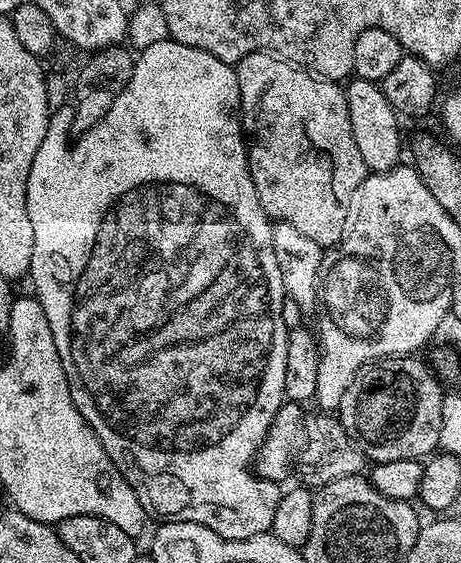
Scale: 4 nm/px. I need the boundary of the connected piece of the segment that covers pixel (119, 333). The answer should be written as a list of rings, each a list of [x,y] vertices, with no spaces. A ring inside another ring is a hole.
[[[175,41],[151,44],[151,48],[140,51],[136,55],[133,64],[133,75],[130,76],[126,86],[116,91],[114,100],[107,106],[103,120],[95,124],[96,130],[90,138],[77,145],[73,154],[68,154],[67,144],[63,140],[63,132],[56,125],[49,125],[47,136],[43,136],[43,144],[39,144],[39,152],[35,152],[35,160],[31,164],[31,176],[27,176],[27,216],[31,220],[31,228],[35,231],[35,244],[31,252],[31,264],[29,265],[28,277],[33,278],[32,293],[39,300],[43,312],[47,316],[47,324],[51,324],[51,336],[55,336],[55,348],[59,352],[59,360],[63,364],[63,372],[67,372],[67,384],[71,388],[71,400],[75,408],[79,408],[81,415],[91,424],[95,436],[103,444],[107,456],[119,468],[119,472],[131,484],[135,496],[139,496],[139,504],[143,504],[146,515],[157,517],[157,520],[167,522],[194,522],[211,528],[219,536],[224,538],[250,538],[252,534],[262,533],[266,529],[266,519],[257,518],[265,510],[264,485],[259,484],[259,479],[251,469],[253,457],[257,455],[258,448],[269,431],[269,425],[279,412],[282,402],[286,401],[285,389],[283,388],[283,367],[287,360],[287,336],[288,328],[283,324],[283,300],[286,298],[283,288],[283,276],[279,276],[279,264],[275,264],[275,248],[273,247],[273,226],[271,219],[266,214],[263,204],[259,204],[259,196],[255,192],[255,184],[251,180],[249,171],[249,156],[247,153],[247,138],[241,129],[239,111],[239,80],[237,71],[230,63],[211,56],[211,52],[203,52],[199,48],[187,48],[187,44],[179,44]]]

